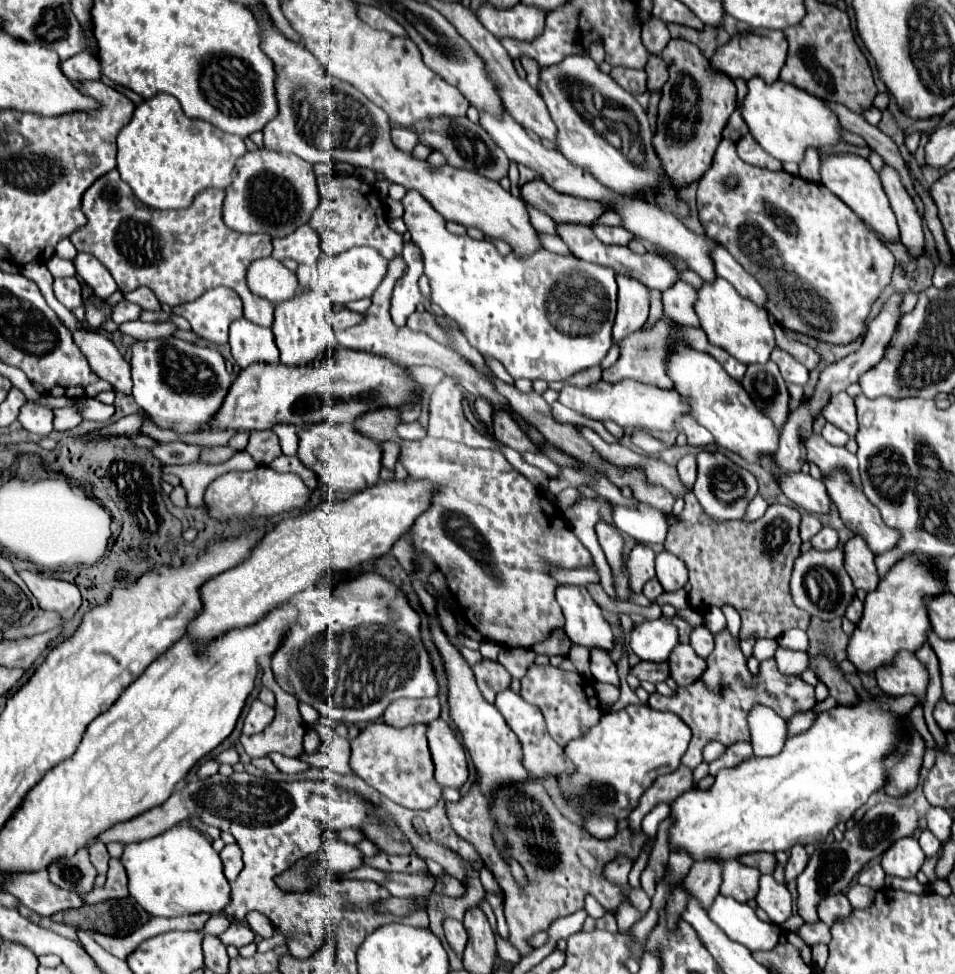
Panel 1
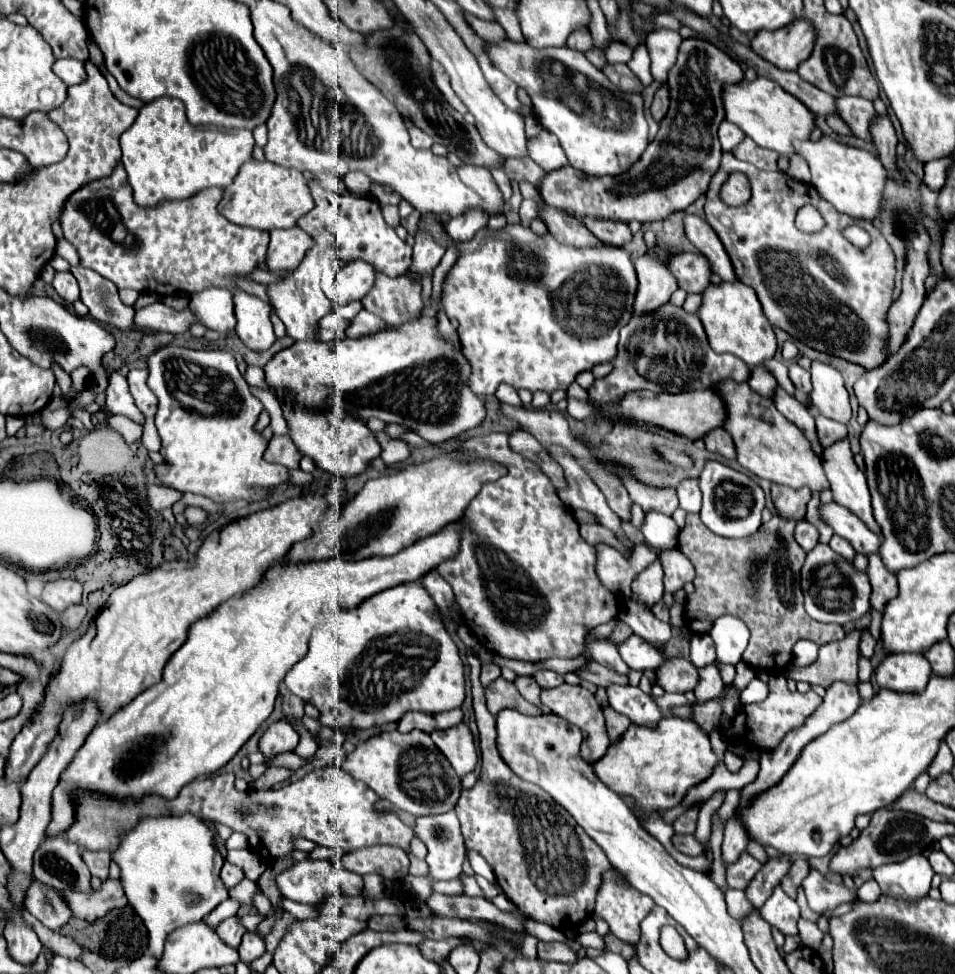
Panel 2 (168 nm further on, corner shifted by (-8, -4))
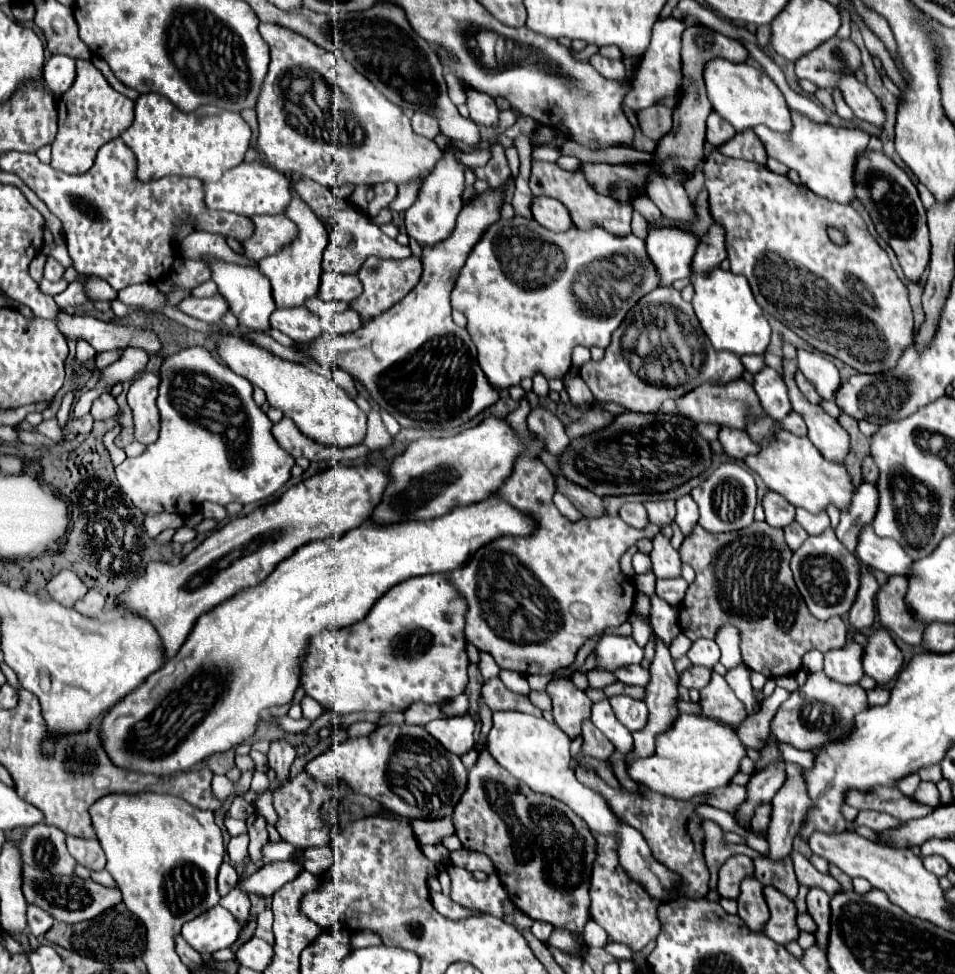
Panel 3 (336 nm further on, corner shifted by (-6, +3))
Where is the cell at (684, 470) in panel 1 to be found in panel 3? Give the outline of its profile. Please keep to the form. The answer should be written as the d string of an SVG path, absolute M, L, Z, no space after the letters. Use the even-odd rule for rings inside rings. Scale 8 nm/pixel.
M684 495L684 497L680 497L680 499L676 501L676 511L678 511L678 515L676 515L676 523L680 525L682 533L688 535L688 533L692 531L694 523L698 521L698 505L694 503L692 495Z

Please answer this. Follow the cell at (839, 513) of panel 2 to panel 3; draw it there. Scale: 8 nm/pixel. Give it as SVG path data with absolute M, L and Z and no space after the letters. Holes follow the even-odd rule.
M872 525L862 527L858 535L856 555L874 569L884 571L886 575L908 575L912 559L902 551L894 539L880 539L872 531Z

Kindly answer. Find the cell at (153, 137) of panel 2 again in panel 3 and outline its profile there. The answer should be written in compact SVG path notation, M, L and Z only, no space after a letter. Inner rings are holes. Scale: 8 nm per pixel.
M144 93L136 99L136 117L132 125L122 133L122 141L134 151L136 155L136 179L146 183L160 179L164 175L178 175L178 177L196 177L200 181L218 181L230 167L244 161L244 153L250 145L252 131L248 123L240 117L240 113L232 111L218 111L216 107L200 107L200 111L192 111L184 115L168 101L164 95L158 93Z

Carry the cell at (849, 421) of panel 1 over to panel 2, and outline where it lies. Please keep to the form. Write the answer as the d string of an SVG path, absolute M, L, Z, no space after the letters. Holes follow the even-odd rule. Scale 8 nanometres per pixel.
M814 360L810 374L812 374L812 384L814 384L810 398L816 404L818 412L824 414L826 418L848 424L848 420L852 418L850 396L848 396L848 390L844 386L840 372L832 368L830 364Z

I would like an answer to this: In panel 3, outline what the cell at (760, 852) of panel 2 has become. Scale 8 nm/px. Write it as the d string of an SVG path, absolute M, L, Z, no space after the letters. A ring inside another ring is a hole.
M711 820L702 823L702 830L705 833L703 854L710 872L710 890L716 889L718 871L725 860L731 856L743 854L751 859L761 857L761 854L746 844L733 844L724 842L723 830Z

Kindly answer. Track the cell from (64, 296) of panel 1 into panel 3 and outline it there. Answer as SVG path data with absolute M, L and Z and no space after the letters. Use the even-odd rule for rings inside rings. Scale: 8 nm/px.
M48 257L48 263L46 263L46 267L44 267L44 277L48 279L48 281L60 281L62 277L64 277L64 267L56 261L56 259L52 259L52 257Z

